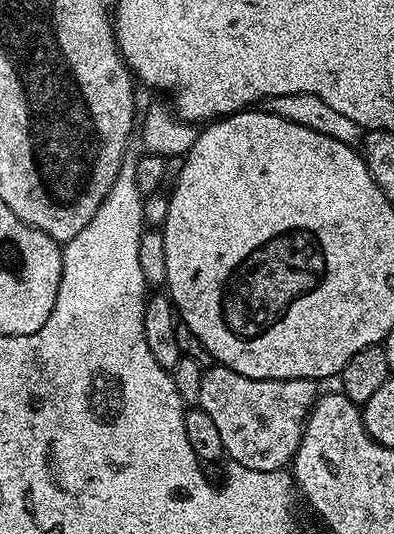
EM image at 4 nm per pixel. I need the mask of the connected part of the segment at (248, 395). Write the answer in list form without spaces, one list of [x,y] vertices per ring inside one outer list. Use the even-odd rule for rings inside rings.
[[[214,364],[205,369],[203,387],[200,388],[199,407],[211,415],[215,428],[223,438],[225,457],[233,460],[234,466],[255,471],[285,469],[297,454],[305,422],[313,411],[319,396],[318,382],[304,377],[290,381],[252,381],[250,377],[231,371],[226,365]]]

